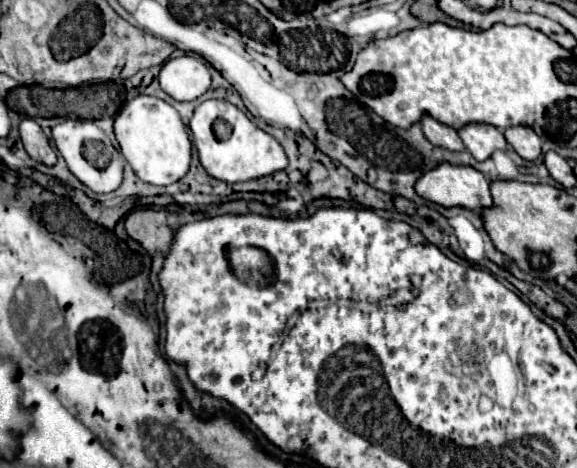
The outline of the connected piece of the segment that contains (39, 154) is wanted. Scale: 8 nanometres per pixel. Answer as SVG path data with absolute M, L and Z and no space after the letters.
M30 117L22 119L22 123L20 123L20 137L22 137L22 143L26 147L26 153L34 161L40 161L44 165L54 165L56 163L56 153L50 147L50 141L44 135L42 127L34 119L30 119Z

